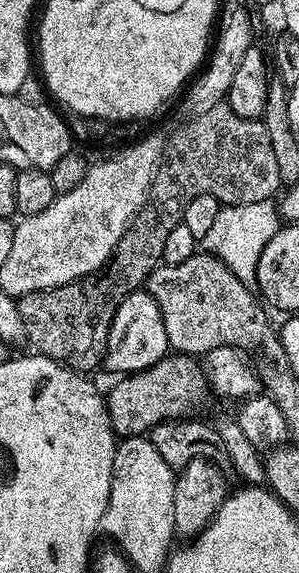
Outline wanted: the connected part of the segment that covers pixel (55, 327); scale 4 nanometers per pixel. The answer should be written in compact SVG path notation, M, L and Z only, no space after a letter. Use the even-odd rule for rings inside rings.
M221 103L210 107L206 111L189 116L188 122L173 135L172 141L167 142L166 156L163 158L162 164L157 168L156 176L152 179L152 189L148 192L148 199L144 202L144 206L136 212L135 217L128 222L128 230L122 235L122 239L117 243L116 249L113 251L112 256L107 265L103 269L88 274L87 277L81 277L79 281L71 281L65 285L59 285L53 289L39 289L33 293L27 293L26 296L19 298L18 304L20 306L20 314L22 315L22 323L24 324L24 335L27 344L32 344L37 354L42 357L49 357L52 361L59 361L61 363L76 363L72 361L80 361L88 352L91 351L96 359L103 358L104 348L108 345L108 332L112 326L112 320L116 314L116 306L124 302L125 297L129 293L135 293L147 282L157 265L161 264L164 260L164 244L166 243L166 235L170 235L170 231L174 231L176 225L181 224L184 216L184 208L190 203L190 199L194 199L203 193L214 195L220 200L221 206L225 205L249 205L250 203L258 203L259 201L266 201L277 196L276 188L282 185L280 176L278 175L278 159L274 159L274 147L270 147L270 135L266 135L266 127L263 120L253 119L251 117L240 117L237 113L230 108L227 103Z

